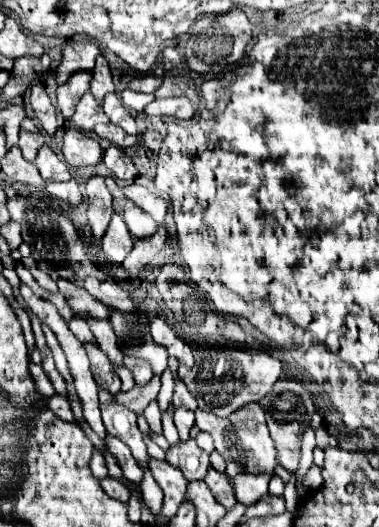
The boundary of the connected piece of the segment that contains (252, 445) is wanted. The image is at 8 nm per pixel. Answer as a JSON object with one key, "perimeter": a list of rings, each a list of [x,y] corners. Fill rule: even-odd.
{"perimeter":[[[250,403],[226,419],[220,419],[208,411],[198,409],[196,411],[196,425],[200,431],[206,431],[212,435],[216,451],[226,459],[226,473],[230,477],[236,477],[240,473],[274,475],[274,469],[278,467],[278,459],[276,459],[278,451],[276,451],[276,445],[268,433],[266,413],[258,403]]]}

